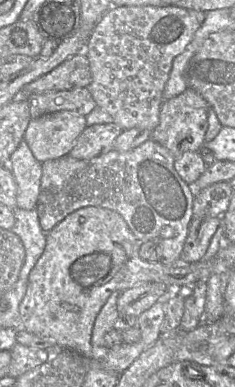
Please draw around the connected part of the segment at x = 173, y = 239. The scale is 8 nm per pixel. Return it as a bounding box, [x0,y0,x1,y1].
[35,139,194,264]

